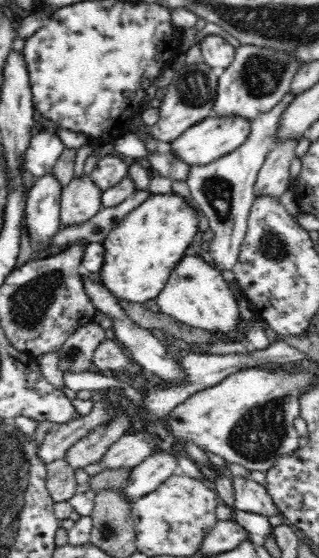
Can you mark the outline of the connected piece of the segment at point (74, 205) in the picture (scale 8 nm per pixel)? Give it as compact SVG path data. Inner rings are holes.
M86 174L74 177L63 186L59 217L62 227L72 226L92 218L101 209L102 191Z

